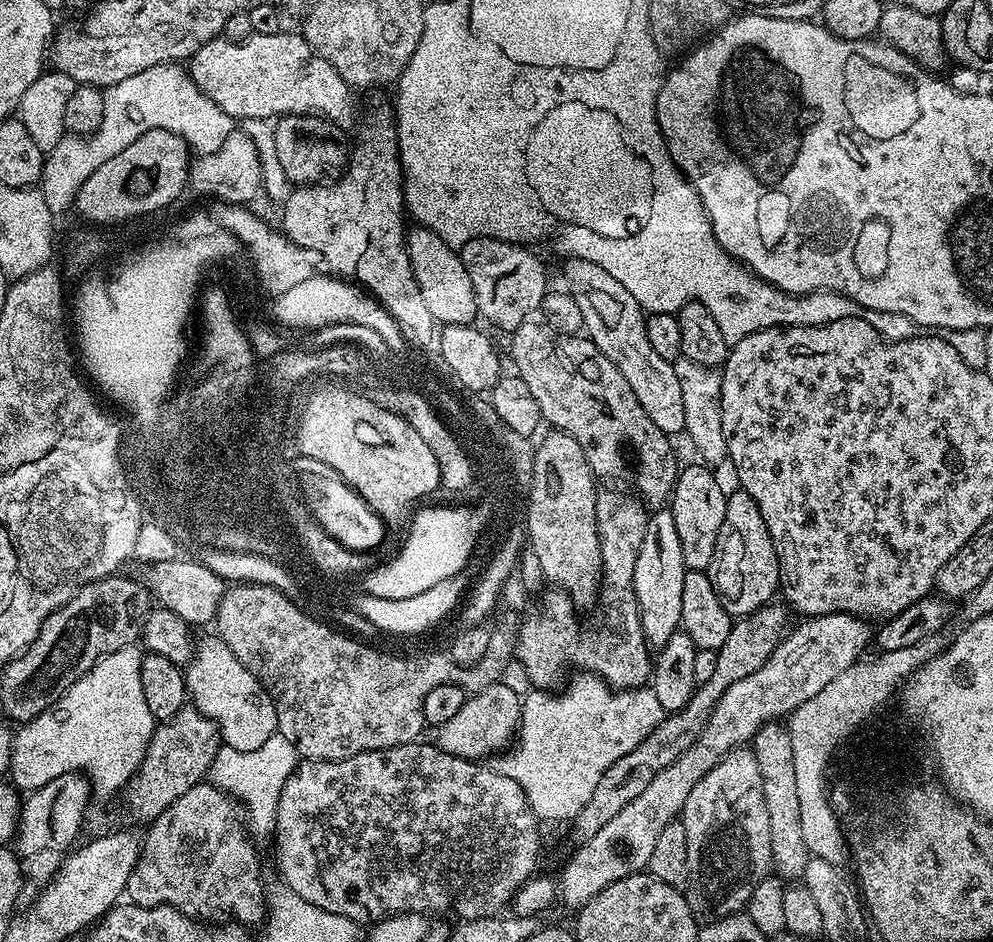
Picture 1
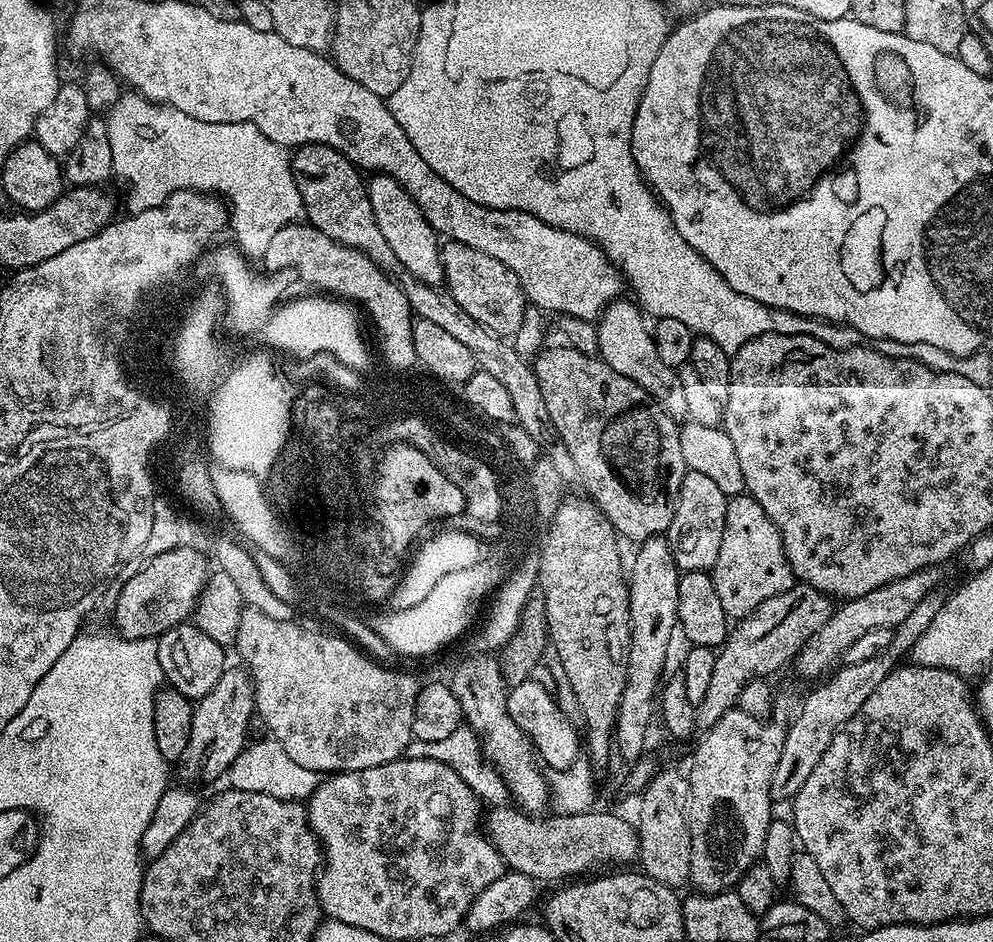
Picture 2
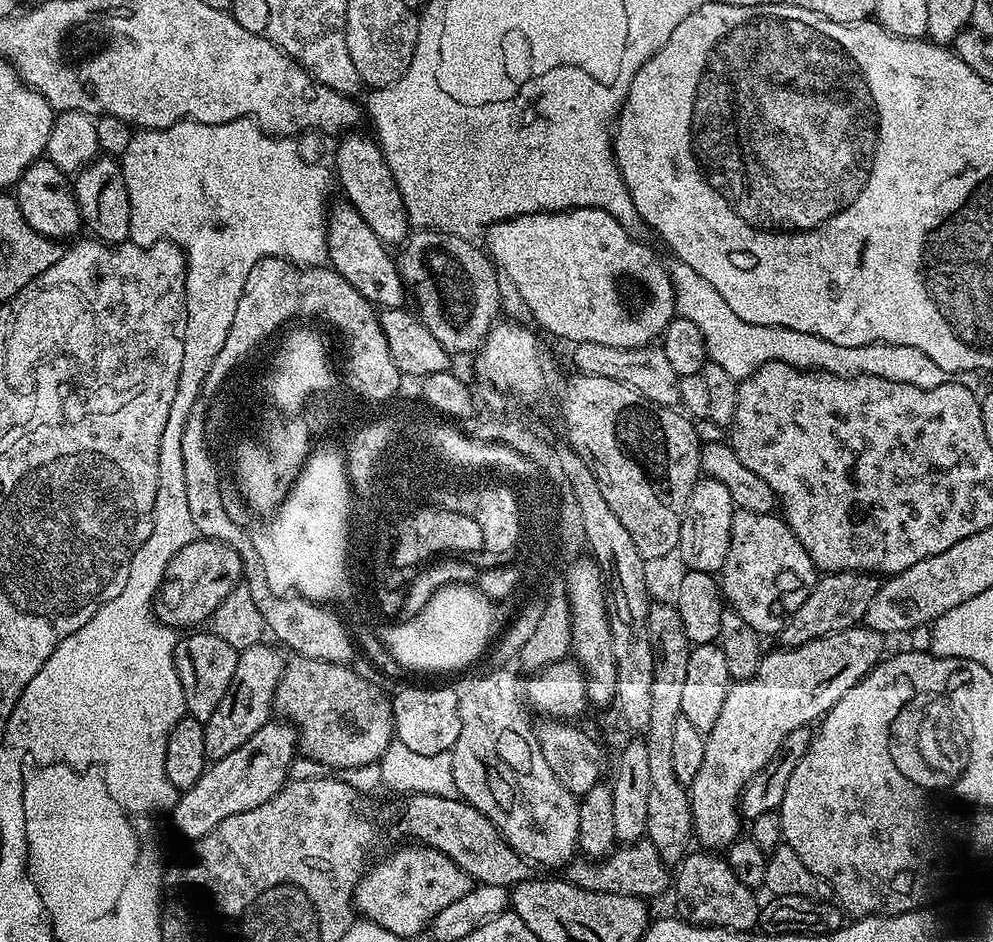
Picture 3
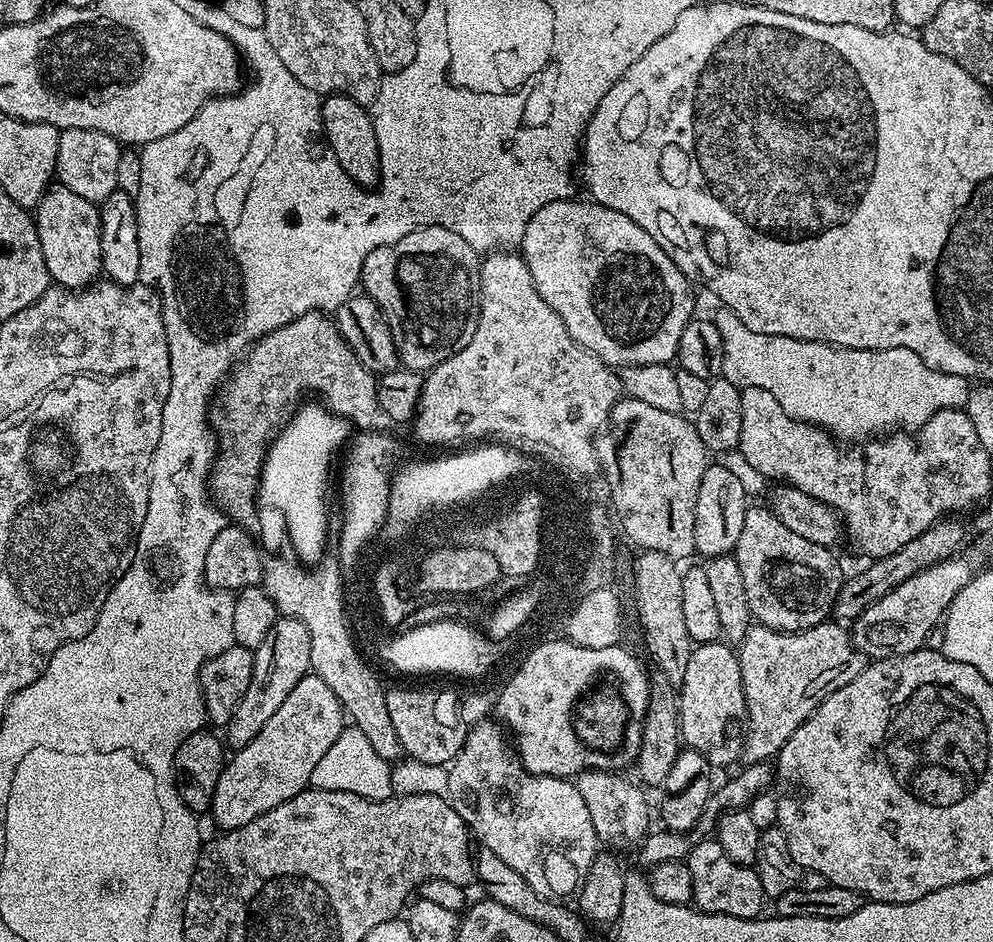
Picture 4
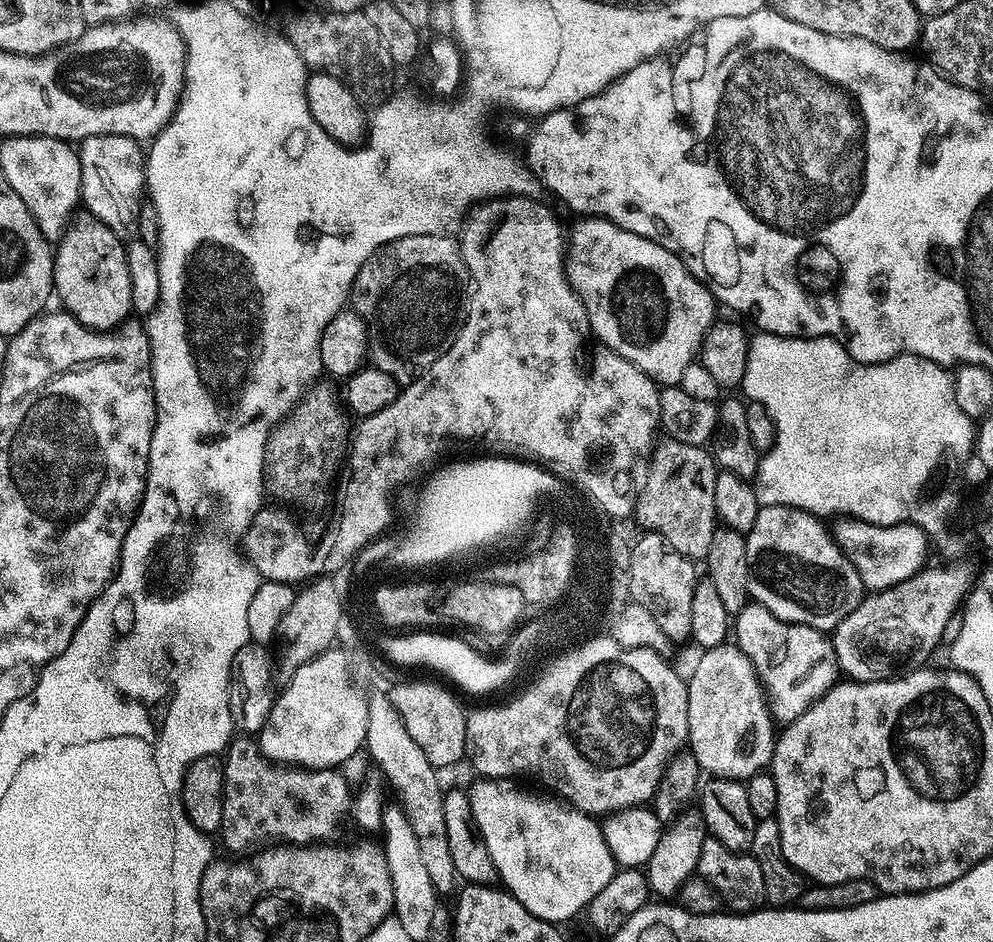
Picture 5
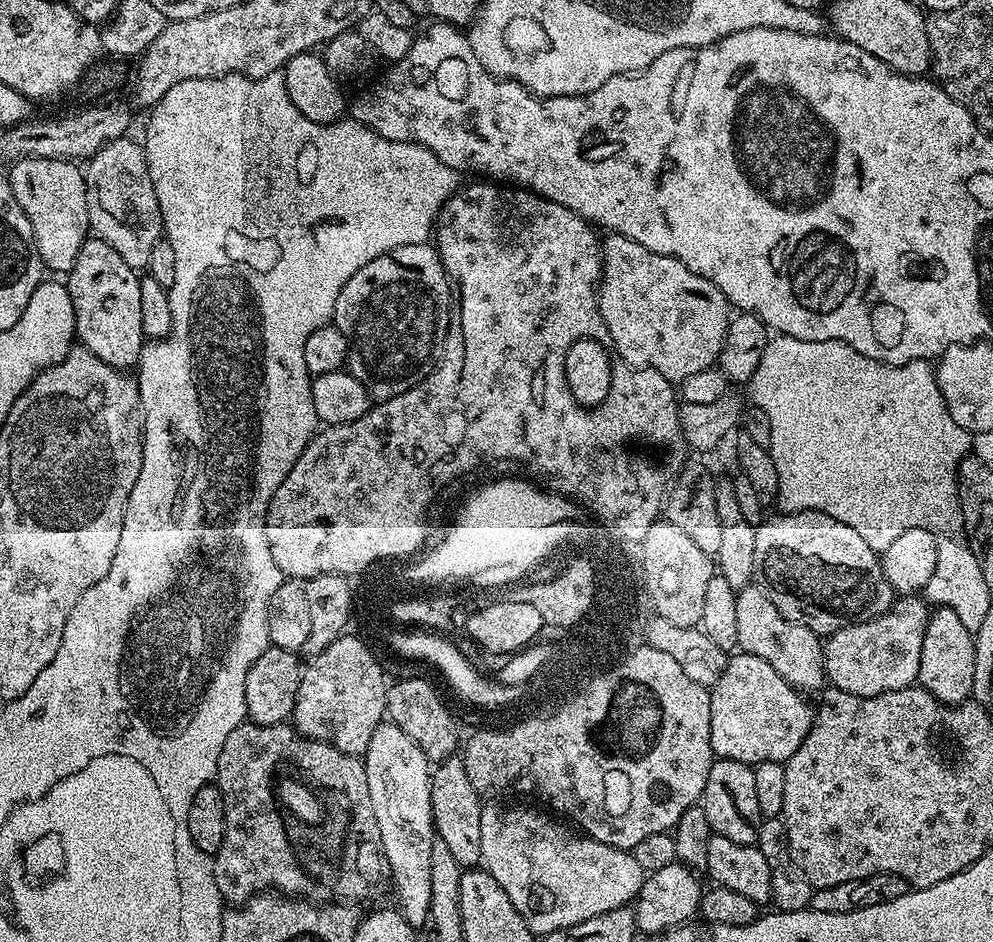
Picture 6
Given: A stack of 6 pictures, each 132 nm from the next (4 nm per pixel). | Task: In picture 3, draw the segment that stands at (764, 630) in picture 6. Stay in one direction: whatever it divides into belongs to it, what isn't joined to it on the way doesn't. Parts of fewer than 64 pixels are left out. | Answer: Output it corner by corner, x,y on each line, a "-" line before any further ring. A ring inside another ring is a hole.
851,626
828,636
818,637
796,647
777,647
777,652
765,651
760,657
756,672
748,680
735,681
722,702
722,710
714,726
704,737
702,766
690,785
692,801
692,826
695,839
700,839
699,847
704,850
727,850
736,840
741,839
741,811
738,807
744,784
750,782
762,771
772,757
777,754
783,740
791,731
819,721
829,712
857,682
867,676
880,663
884,652
885,633
863,626

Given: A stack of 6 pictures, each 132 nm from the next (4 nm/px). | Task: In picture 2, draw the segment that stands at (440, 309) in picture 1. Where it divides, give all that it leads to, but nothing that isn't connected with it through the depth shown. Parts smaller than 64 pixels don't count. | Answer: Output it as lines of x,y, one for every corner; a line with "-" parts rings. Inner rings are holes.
369,175
366,187
370,206
374,210
374,222
378,222
378,230
382,230
382,238
390,242
390,250
394,250
394,258
398,258
401,269
423,284
443,285
441,241
430,226
430,222
422,218
422,210
418,210
414,198
410,198
410,194
406,194
406,190
402,190
402,186
398,186
398,182
394,182
394,178
389,176

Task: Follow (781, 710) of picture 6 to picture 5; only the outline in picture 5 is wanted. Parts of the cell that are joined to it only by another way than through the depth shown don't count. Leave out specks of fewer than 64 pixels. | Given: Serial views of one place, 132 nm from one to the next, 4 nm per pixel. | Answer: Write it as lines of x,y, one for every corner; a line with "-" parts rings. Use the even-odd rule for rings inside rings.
725,642
705,648
699,653
700,661
692,668
692,677
687,677
688,686
688,742
701,773
715,778
721,776
727,780
747,782
758,776
771,765
772,751
776,745
776,736
772,713
768,710
768,701
754,666
746,654
735,642

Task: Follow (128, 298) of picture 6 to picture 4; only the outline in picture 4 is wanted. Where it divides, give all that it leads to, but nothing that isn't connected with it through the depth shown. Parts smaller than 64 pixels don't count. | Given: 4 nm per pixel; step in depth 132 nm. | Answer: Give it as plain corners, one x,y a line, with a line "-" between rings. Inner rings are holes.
57,183
36,204
34,219
44,247
44,265
53,281
61,287
79,290
87,288
101,275
100,209
93,201
84,200
82,194
74,194
66,185

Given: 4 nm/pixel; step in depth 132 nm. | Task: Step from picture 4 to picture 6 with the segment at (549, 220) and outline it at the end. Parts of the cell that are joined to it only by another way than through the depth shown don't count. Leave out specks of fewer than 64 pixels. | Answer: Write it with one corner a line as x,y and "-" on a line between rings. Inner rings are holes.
605,235
598,299
607,339
612,339
611,347
623,363
631,364
633,368
653,368
666,379
679,382
690,378
690,374
698,374
698,370
713,367
719,361
730,319
728,299
718,286
714,286
714,282
694,274
694,270
682,262
666,254
654,254
646,250
646,246
625,236

